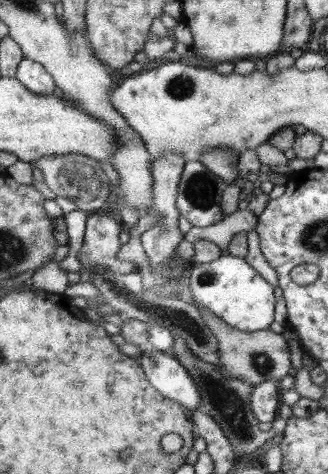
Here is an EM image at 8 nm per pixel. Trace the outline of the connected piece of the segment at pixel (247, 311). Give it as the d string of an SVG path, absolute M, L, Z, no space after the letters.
M222 255L208 263L193 264L187 269L187 276L194 303L204 306L229 326L244 332L254 332L269 329L275 320L278 290L242 258Z

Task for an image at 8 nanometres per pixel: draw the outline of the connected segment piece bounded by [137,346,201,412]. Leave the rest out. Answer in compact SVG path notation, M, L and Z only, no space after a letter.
M149 346L143 347L143 352L138 356L141 370L146 373L147 380L152 384L152 387L165 398L178 402L188 412L192 410L199 410L201 395L197 390L192 376L188 374L188 370L178 362L173 355L168 355L162 350L151 348Z

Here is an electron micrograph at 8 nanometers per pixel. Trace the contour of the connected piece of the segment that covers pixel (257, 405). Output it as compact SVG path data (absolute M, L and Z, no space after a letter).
M272 380L260 382L253 386L250 394L252 412L260 422L273 422L279 414L281 391Z

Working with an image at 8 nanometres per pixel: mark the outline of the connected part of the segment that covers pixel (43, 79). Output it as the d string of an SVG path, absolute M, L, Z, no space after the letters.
M24 58L18 64L15 77L32 94L50 96L56 90L57 84L54 82L52 75L40 63L28 60L28 58Z

